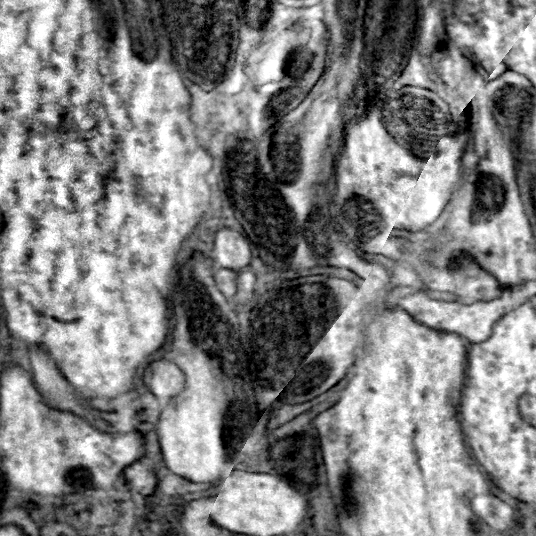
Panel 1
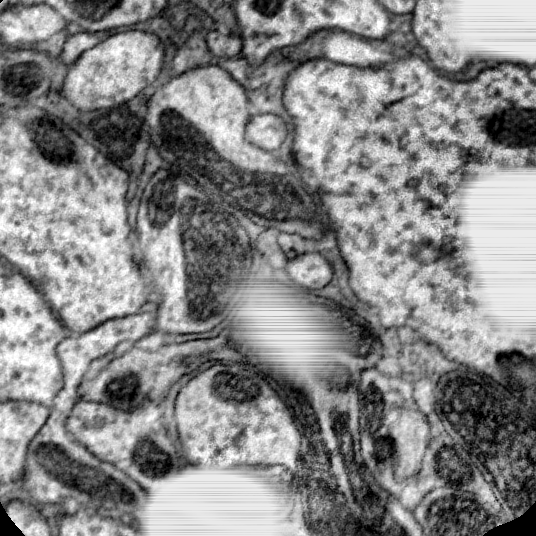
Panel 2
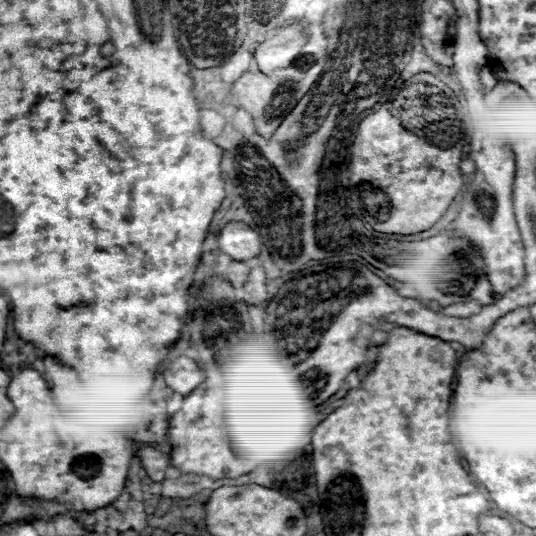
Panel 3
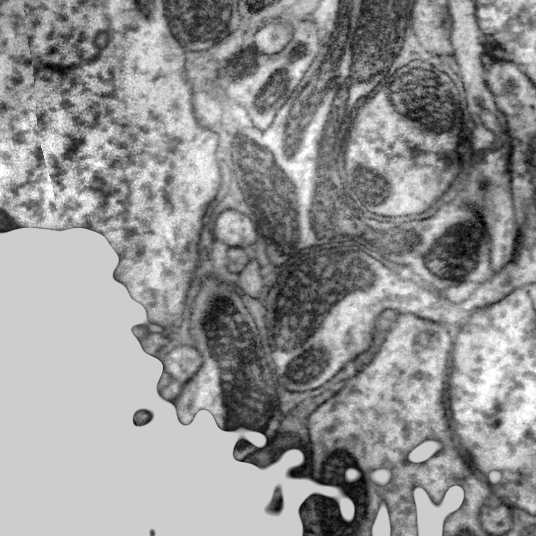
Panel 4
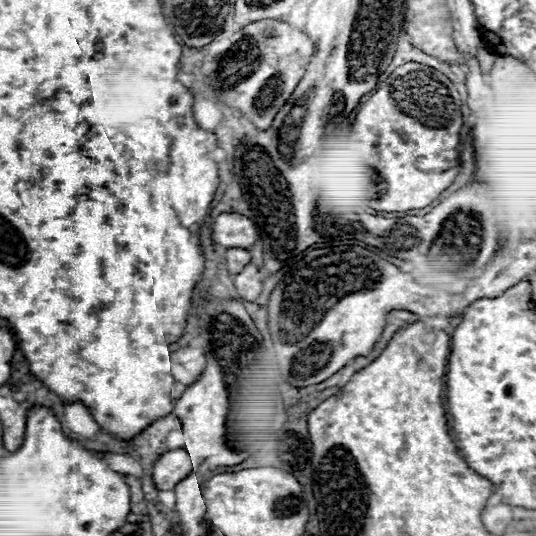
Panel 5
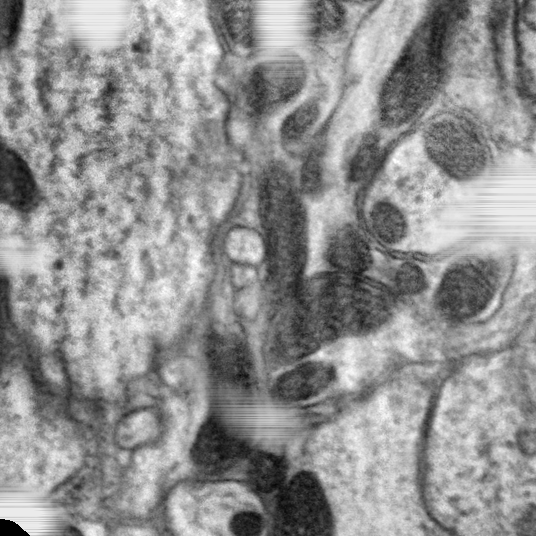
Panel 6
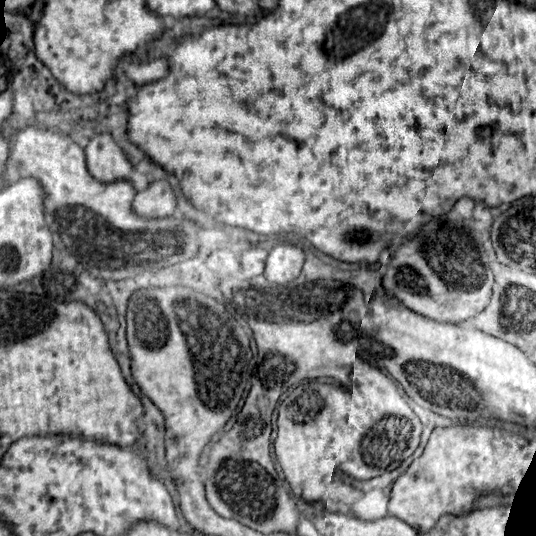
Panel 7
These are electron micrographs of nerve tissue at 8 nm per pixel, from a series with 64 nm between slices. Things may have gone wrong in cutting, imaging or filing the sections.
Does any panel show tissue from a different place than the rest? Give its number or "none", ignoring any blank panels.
none

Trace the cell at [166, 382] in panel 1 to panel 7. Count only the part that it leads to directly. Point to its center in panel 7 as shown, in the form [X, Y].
[158, 202]

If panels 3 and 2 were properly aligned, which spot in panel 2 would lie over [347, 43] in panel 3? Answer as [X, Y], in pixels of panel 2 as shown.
[361, 488]

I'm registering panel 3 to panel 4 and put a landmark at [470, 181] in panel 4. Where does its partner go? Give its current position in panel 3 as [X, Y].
[475, 197]

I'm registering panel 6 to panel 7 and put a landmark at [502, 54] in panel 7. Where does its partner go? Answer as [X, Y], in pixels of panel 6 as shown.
[68, 43]

